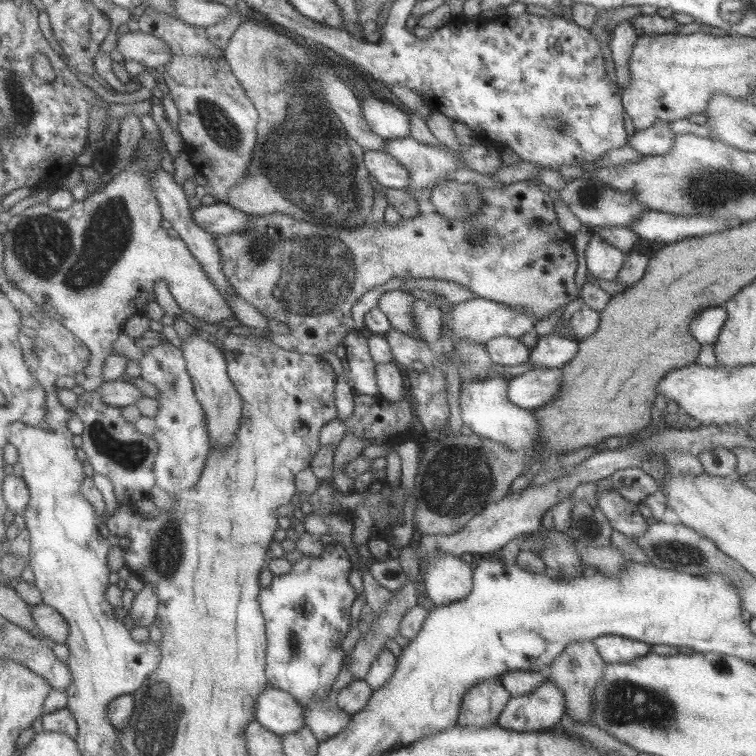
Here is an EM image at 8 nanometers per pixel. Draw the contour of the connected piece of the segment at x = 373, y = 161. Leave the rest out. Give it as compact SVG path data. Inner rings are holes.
M365 151L365 166L383 188L408 190L410 175L398 160L386 151Z

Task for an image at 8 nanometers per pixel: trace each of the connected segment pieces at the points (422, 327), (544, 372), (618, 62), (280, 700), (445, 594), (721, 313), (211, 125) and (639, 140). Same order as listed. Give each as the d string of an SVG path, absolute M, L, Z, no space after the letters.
M416 299L412 305L412 316L420 338L431 345L437 345L443 325L443 313L440 308L426 300Z
M532 368L510 379L507 395L516 406L532 411L553 402L562 381L563 368Z
M632 19L623 20L613 28L609 46L615 64L617 86L620 90L624 90L625 86L631 83L629 62L638 37Z
M272 686L260 697L256 720L283 737L307 726L305 706L289 691Z
M446 552L442 556L437 556L437 558L433 558L433 556L421 558L420 556L420 560L425 590L435 607L461 601L471 593L474 566L462 560L461 557Z
M724 306L711 307L689 322L689 332L702 344L714 343L726 320L727 313Z
M151 6L140 20L140 28L169 42L175 52L164 75L180 110L179 130L184 138L184 151L209 182L204 187L198 186L198 196L212 195L217 202L228 203L228 195L246 181L252 167L259 141L261 111L238 78L227 52L213 42L206 28L191 25Z
M658 121L643 131L635 131L634 135L628 138L628 145L632 145L635 151L644 156L664 155L671 152L675 135L669 122Z

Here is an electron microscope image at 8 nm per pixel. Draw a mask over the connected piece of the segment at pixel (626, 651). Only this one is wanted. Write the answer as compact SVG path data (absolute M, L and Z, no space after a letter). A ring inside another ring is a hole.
M606 635L593 638L596 651L604 663L619 664L633 662L650 652L647 642L626 638L625 636Z

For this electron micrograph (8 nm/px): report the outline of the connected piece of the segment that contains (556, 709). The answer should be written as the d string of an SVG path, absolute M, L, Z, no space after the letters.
M546 679L534 692L510 697L498 716L498 727L518 732L543 731L557 728L566 714L562 691Z

